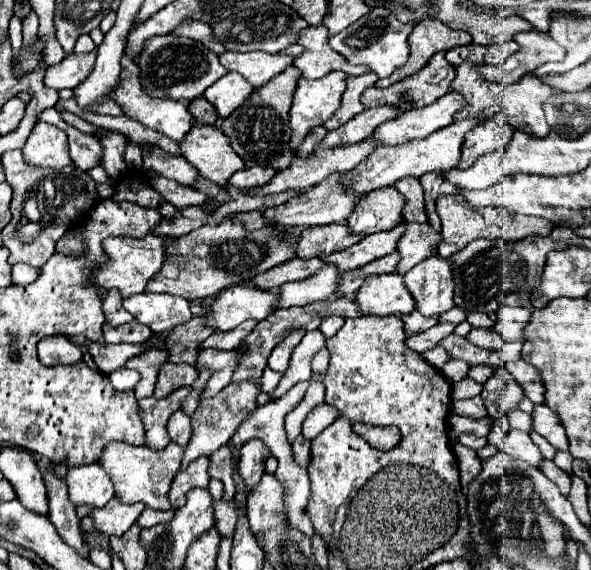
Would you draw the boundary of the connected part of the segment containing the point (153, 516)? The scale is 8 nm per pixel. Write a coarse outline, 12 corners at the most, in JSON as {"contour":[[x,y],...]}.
{"contour":[[145,508],[137,518],[141,528],[169,522],[175,512]]}

